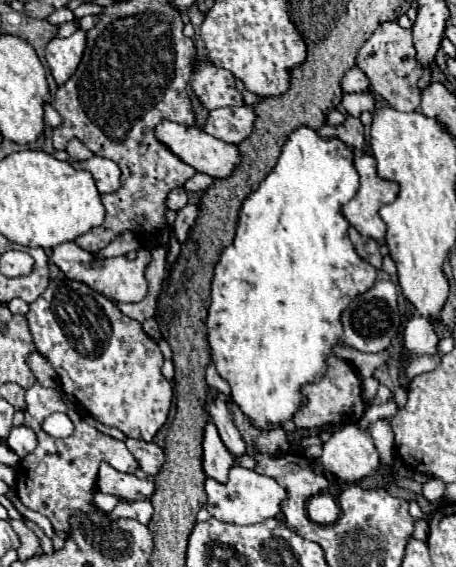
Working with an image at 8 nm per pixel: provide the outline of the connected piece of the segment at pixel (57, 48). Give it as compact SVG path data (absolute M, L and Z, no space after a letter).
M76 30L68 38L52 38L48 42L46 62L48 62L50 72L58 86L64 84L78 68L78 64L82 60L84 46L86 46L86 34L82 30Z

